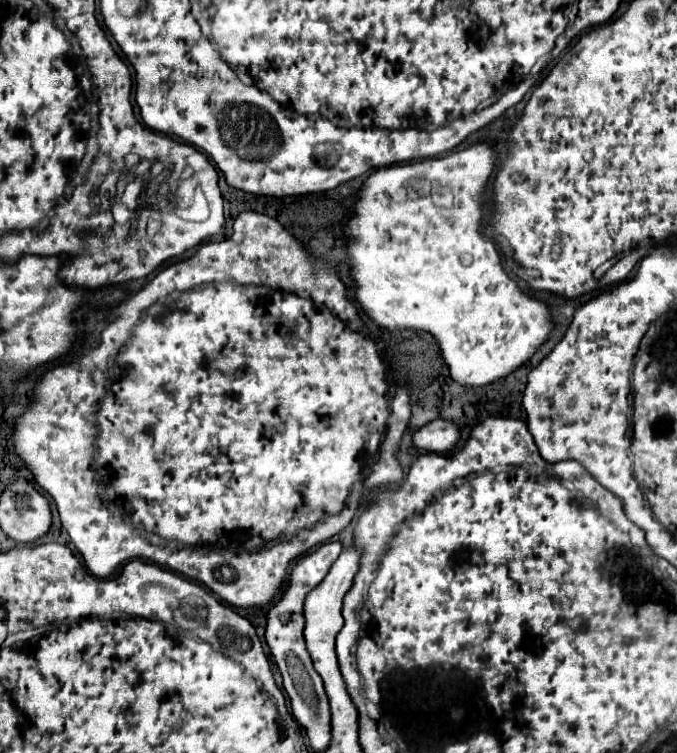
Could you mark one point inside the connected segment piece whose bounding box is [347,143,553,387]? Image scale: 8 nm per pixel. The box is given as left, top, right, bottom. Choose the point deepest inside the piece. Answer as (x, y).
(419, 260)

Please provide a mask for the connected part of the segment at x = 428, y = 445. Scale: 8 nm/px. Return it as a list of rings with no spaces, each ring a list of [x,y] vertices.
[[[435,419],[413,433],[415,447],[431,451],[431,453],[453,451],[457,447],[459,439],[461,439],[459,425],[453,421],[447,421],[447,419]]]

